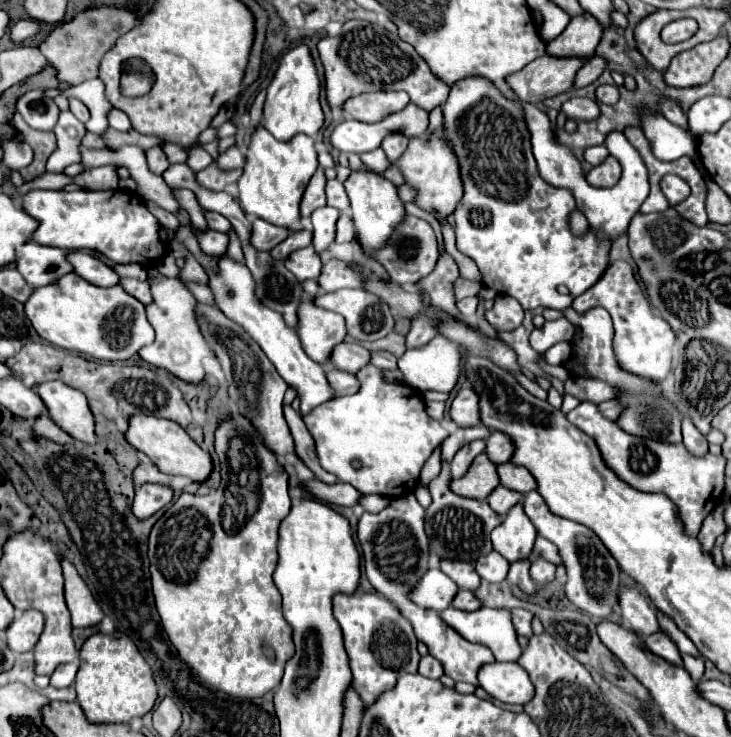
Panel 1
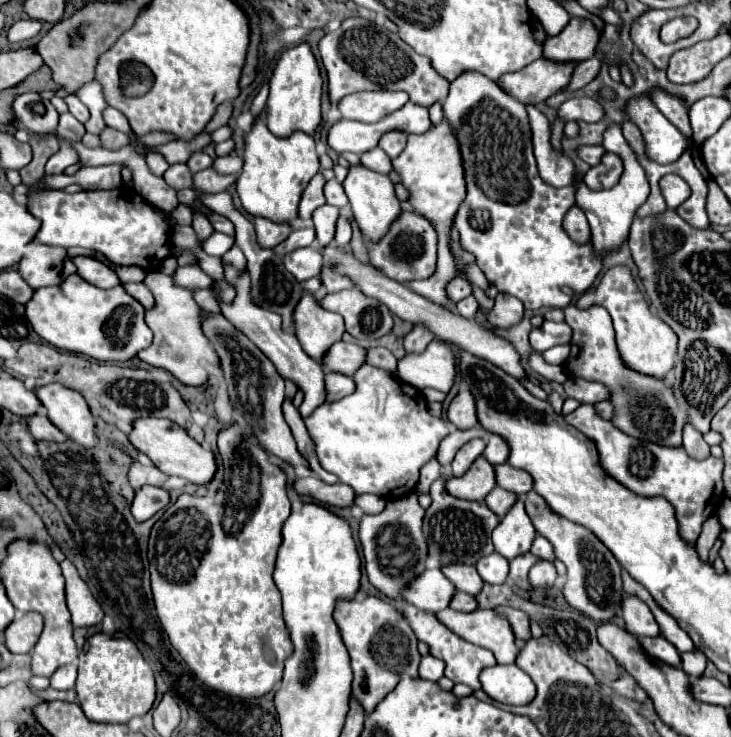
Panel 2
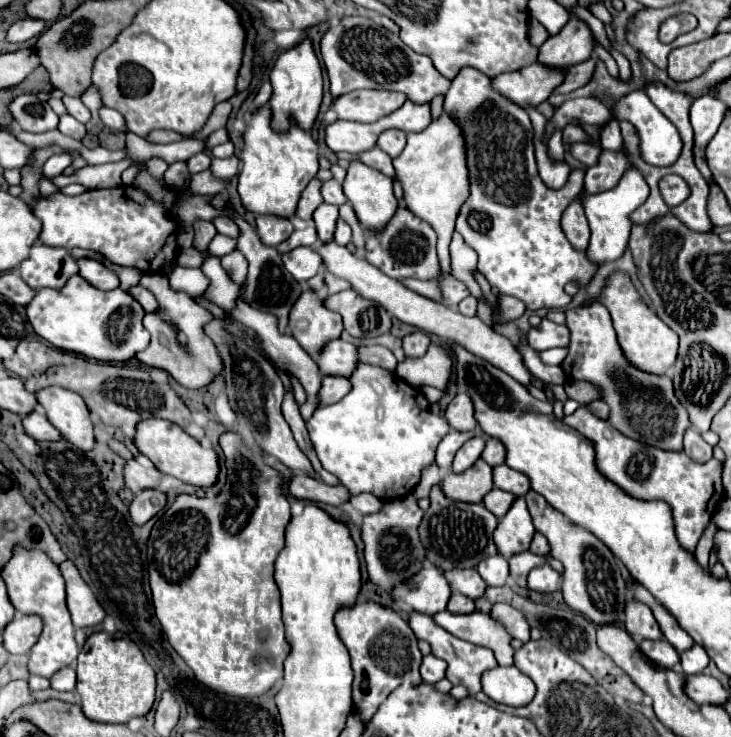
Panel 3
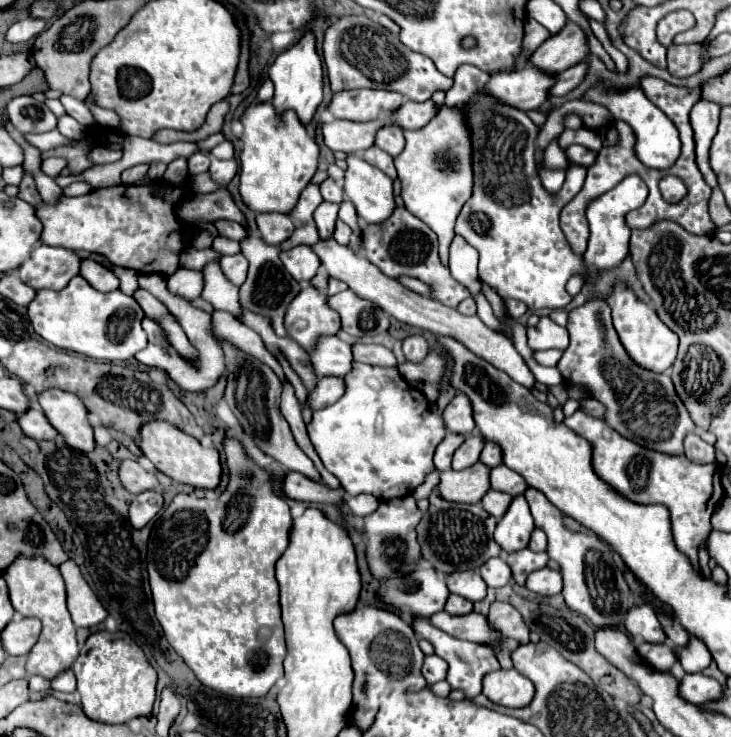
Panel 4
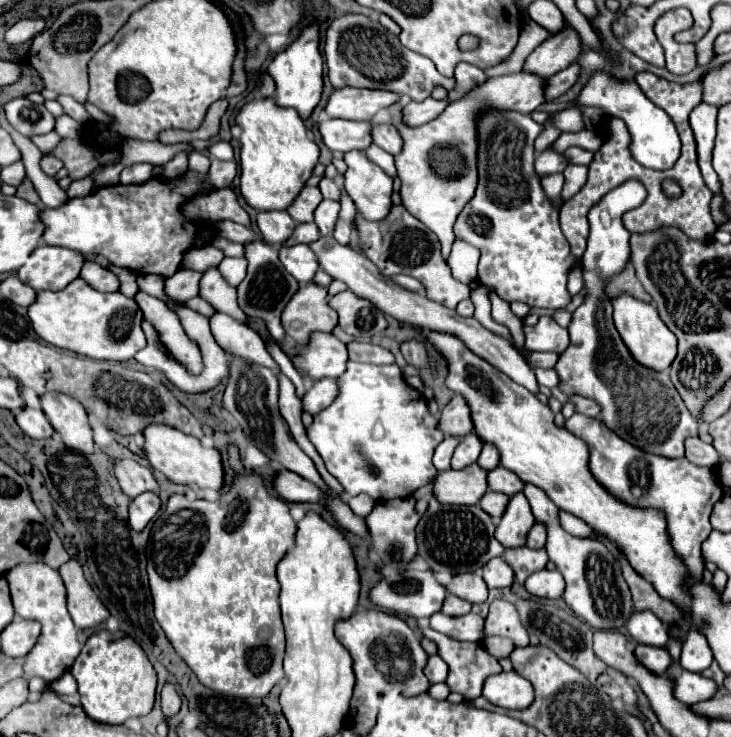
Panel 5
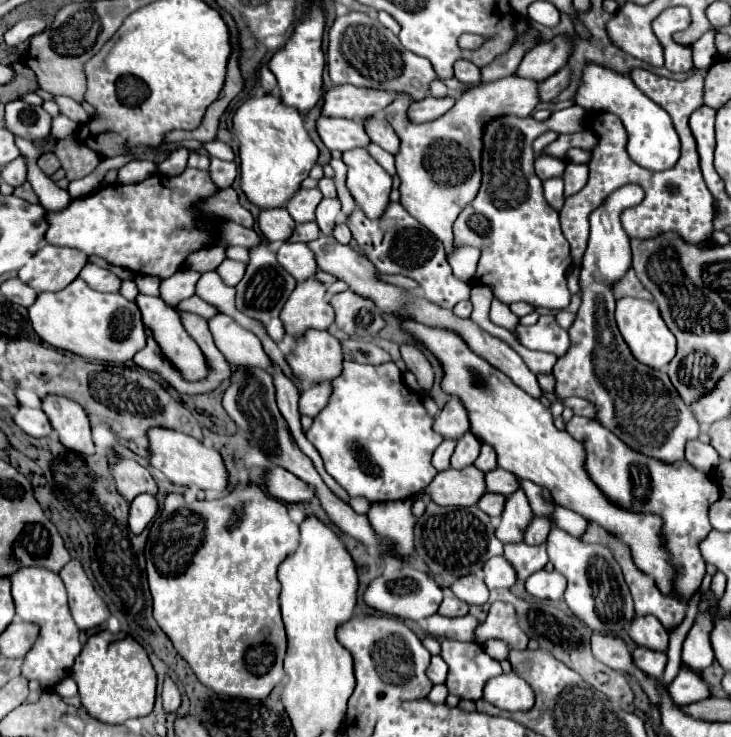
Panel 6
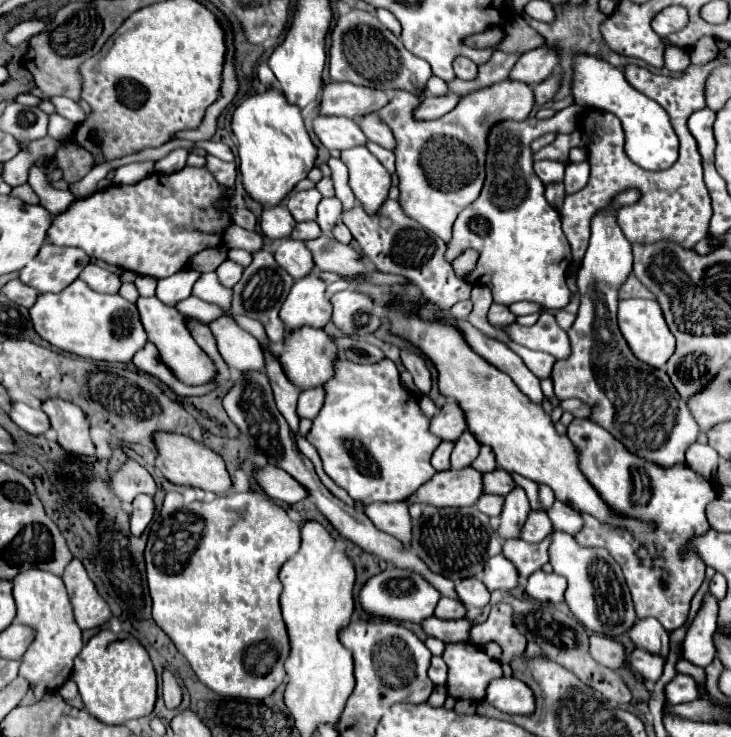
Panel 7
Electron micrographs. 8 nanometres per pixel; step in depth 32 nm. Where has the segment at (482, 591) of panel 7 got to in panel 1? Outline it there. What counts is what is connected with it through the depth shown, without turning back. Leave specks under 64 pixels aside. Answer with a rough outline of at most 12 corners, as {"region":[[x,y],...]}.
{"region":[[442,560],[440,570],[460,590],[476,592],[480,576],[468,562]]}

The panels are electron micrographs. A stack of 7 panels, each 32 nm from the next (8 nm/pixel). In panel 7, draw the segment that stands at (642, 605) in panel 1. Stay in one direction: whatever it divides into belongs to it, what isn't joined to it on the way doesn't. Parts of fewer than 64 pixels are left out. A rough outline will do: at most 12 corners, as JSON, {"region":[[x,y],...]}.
{"region":[[654,618],[628,632],[638,648],[668,658],[670,636]]}

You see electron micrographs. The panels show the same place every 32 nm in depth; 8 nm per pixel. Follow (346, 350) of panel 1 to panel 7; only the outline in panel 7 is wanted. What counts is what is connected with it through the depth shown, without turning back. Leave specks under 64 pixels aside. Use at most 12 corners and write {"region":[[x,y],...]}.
{"region":[[320,328],[286,334],[278,360],[298,390],[332,378],[336,346]]}

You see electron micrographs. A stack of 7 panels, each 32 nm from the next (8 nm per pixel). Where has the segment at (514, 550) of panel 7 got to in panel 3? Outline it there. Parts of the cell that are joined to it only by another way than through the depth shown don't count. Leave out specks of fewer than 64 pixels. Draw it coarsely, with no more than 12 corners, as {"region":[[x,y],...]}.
{"region":[[530,550],[508,558],[510,576],[518,586],[526,586],[532,568],[542,566],[546,556]]}

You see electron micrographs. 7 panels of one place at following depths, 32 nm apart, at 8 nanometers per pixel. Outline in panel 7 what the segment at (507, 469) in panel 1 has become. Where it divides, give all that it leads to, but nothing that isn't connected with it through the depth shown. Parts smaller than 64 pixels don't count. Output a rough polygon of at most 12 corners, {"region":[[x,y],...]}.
{"region":[[500,468],[484,474],[486,494],[506,496],[514,488]]}

